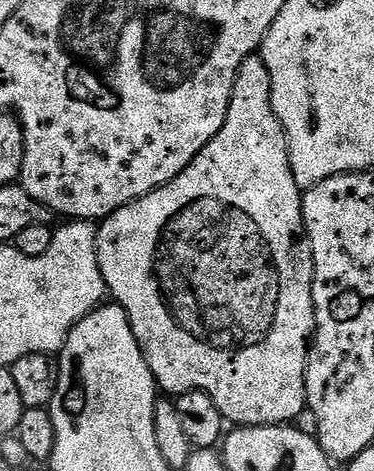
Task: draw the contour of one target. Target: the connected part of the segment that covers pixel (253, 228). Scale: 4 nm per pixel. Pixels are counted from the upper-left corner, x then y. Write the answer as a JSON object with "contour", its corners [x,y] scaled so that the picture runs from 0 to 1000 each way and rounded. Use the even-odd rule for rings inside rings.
{"contour":[[[693,117],[663,121],[631,161],[604,261],[551,312],[465,380],[433,397],[401,406],[390,416],[350,427],[337,439],[305,448],[265,471],[257,490],[257,531],[262,567],[273,575],[278,611],[297,637],[329,652],[348,677],[358,720],[369,720],[390,771],[412,796],[420,820],[441,837],[548,834],[572,847],[572,864],[599,883],[602,896],[631,907],[655,902],[767,902],[789,896],[791,883],[816,868],[818,822],[813,798],[824,777],[824,737],[845,696],[845,654],[834,633],[834,594],[840,558],[834,556],[834,518],[813,490],[813,429],[807,403],[786,389],[775,355],[770,297],[743,244],[733,244],[722,219],[722,151]]]}

